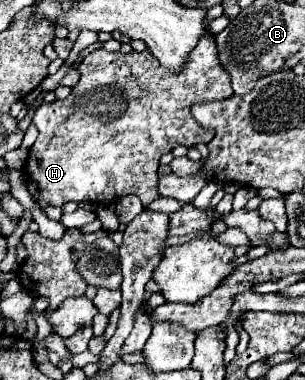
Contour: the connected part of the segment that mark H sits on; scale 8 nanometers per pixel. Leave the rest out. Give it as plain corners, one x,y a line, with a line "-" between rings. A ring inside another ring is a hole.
204,33
204,37
198,41
196,49
194,49
194,55
188,57
188,61
184,63
184,67
174,73
170,69
164,69
150,53
108,53
104,49
98,49
98,51
92,51
90,55
84,57
84,61
80,63
80,69
82,69
82,77
80,81
72,87
72,93
66,97
66,99
56,99
52,103
40,103
32,115
32,123
36,125
38,129
38,139
36,143
30,147
30,157
28,157
28,163
26,163
26,173
28,173
28,179
38,187
36,191
36,199
40,203
40,207
62,207
64,203
68,201
76,201
76,203
110,203
110,201
118,201
116,197
126,197
126,195
136,195
140,197
142,205
148,207
154,199
160,197
160,193
156,193
156,181
158,181
158,161
164,153
170,153
176,145
196,145
196,143
210,143
212,141
212,131
208,133
208,129
202,129
192,113
190,113
190,105
194,103
200,103
200,101
212,101
212,99
226,99
232,95
232,87
230,87
230,77
228,73
220,67
220,61
218,61
218,55
216,55
216,45
214,45
214,39

